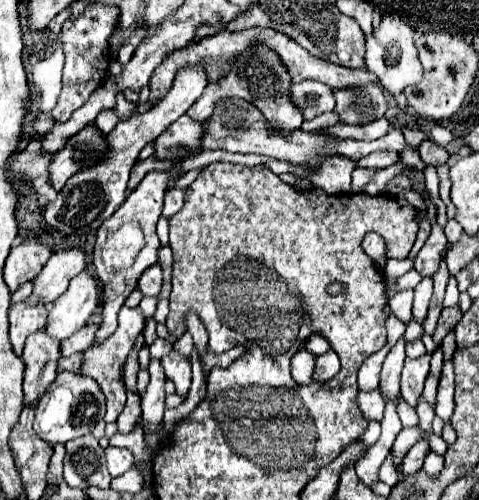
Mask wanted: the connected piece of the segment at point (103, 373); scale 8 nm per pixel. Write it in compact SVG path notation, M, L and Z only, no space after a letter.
M126 306L120 310L118 314L118 328L116 332L104 340L102 344L92 344L86 352L84 352L84 364L82 364L82 370L80 374L88 374L92 376L94 380L98 380L102 392L106 394L106 404L108 404L108 410L106 410L106 416L104 420L106 422L116 422L118 414L122 412L124 408L124 402L126 402L126 388L124 384L120 382L120 366L126 362L128 354L132 352L134 344L136 344L136 338L142 334L146 326L146 318L142 314L140 308L132 308L132 310L126 310Z

